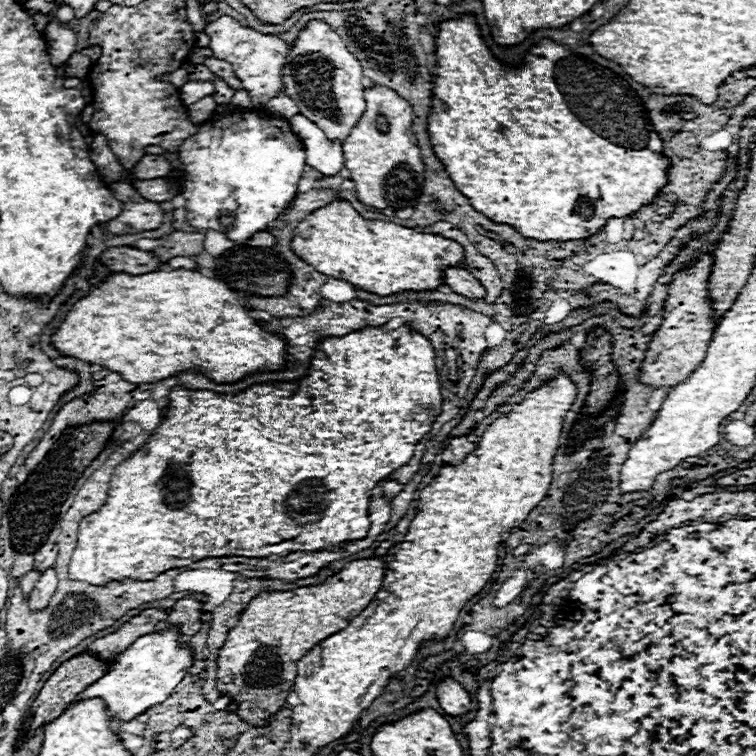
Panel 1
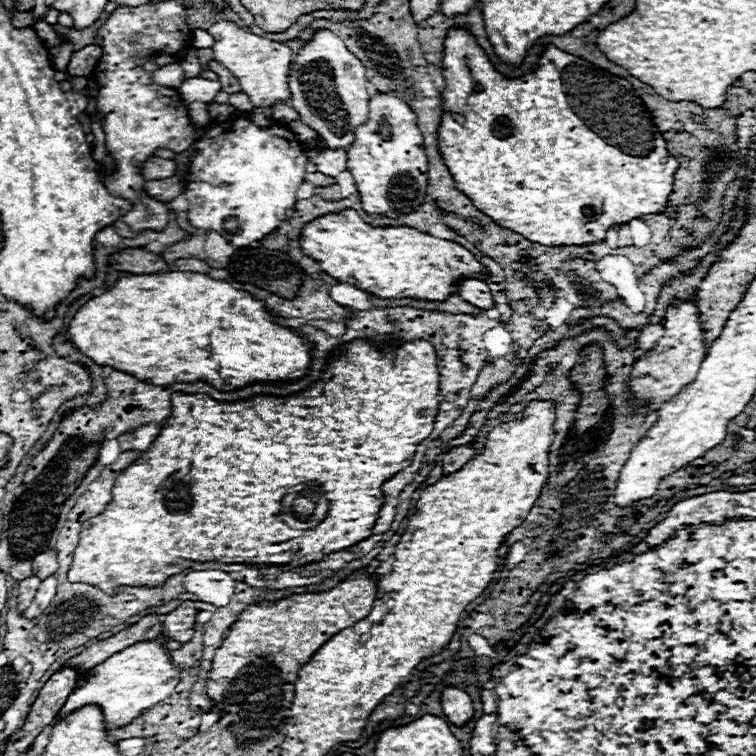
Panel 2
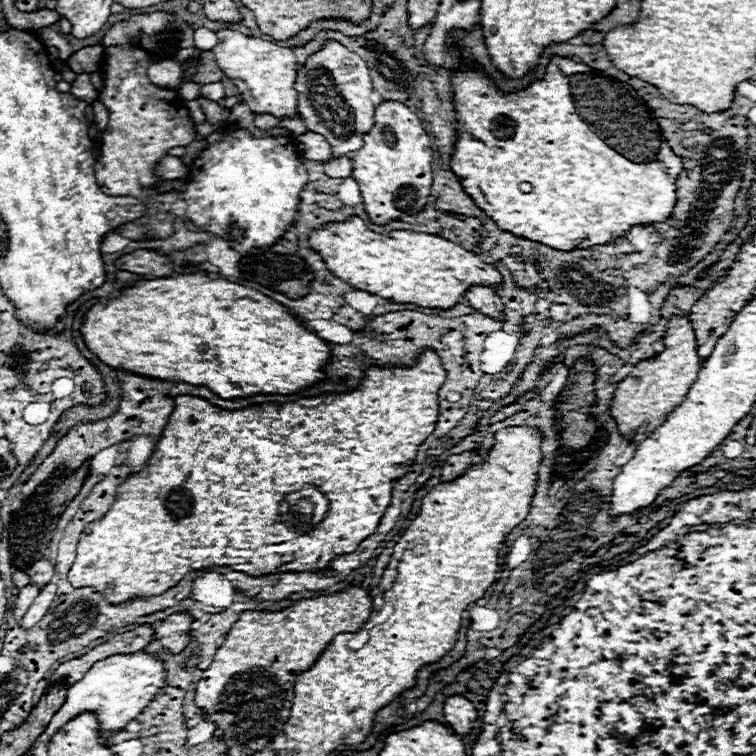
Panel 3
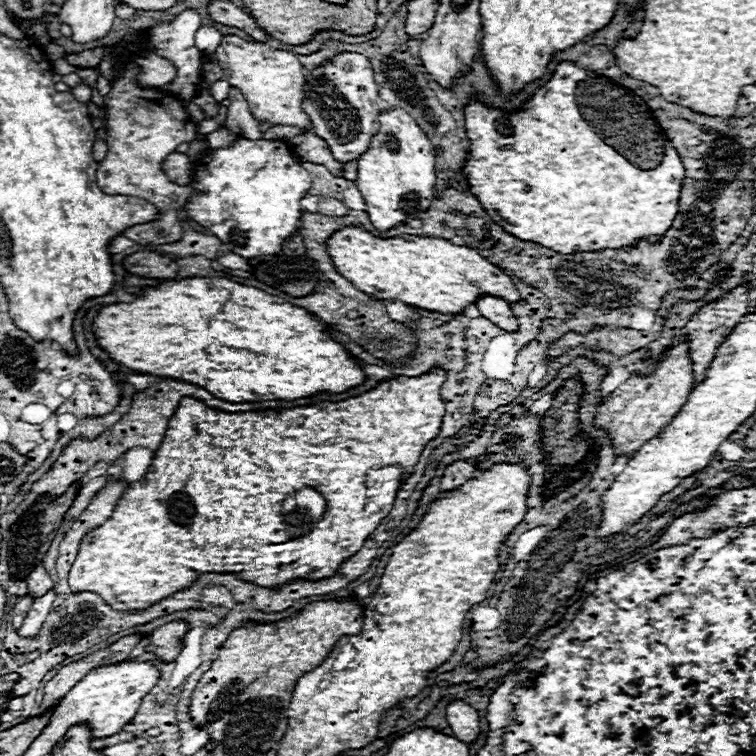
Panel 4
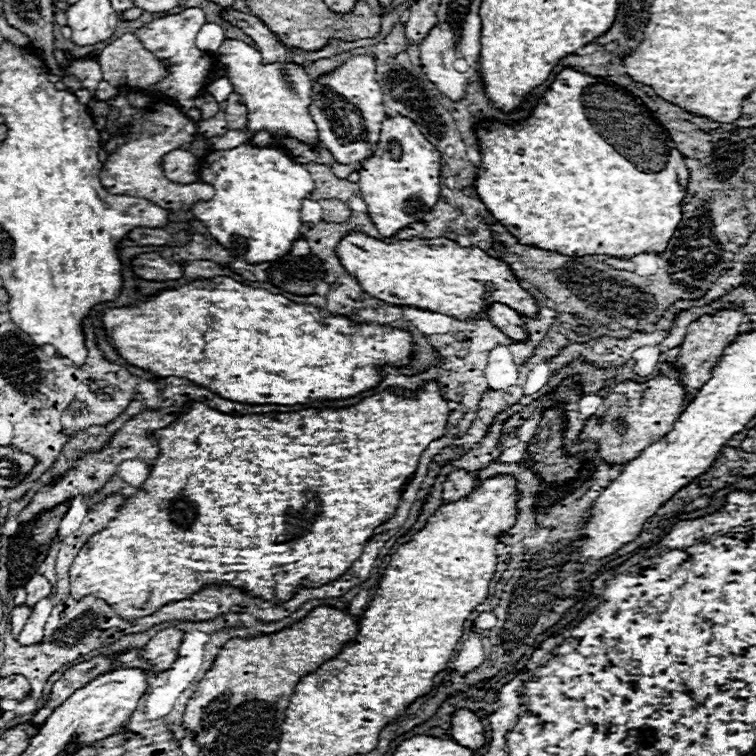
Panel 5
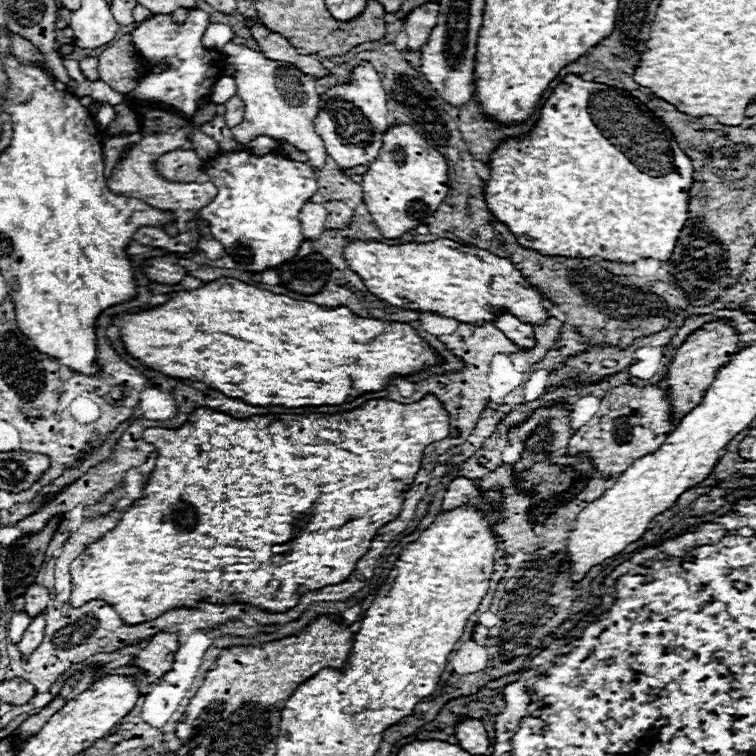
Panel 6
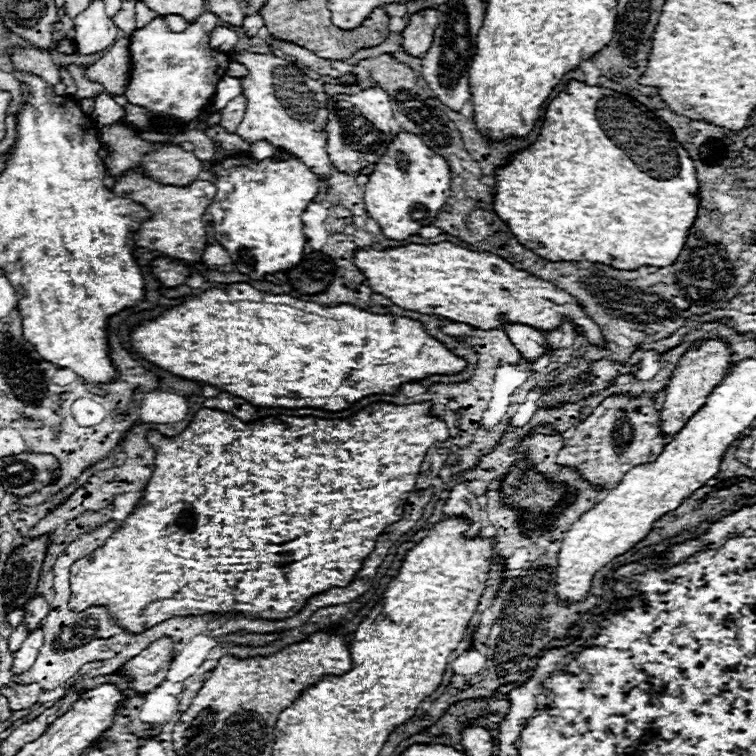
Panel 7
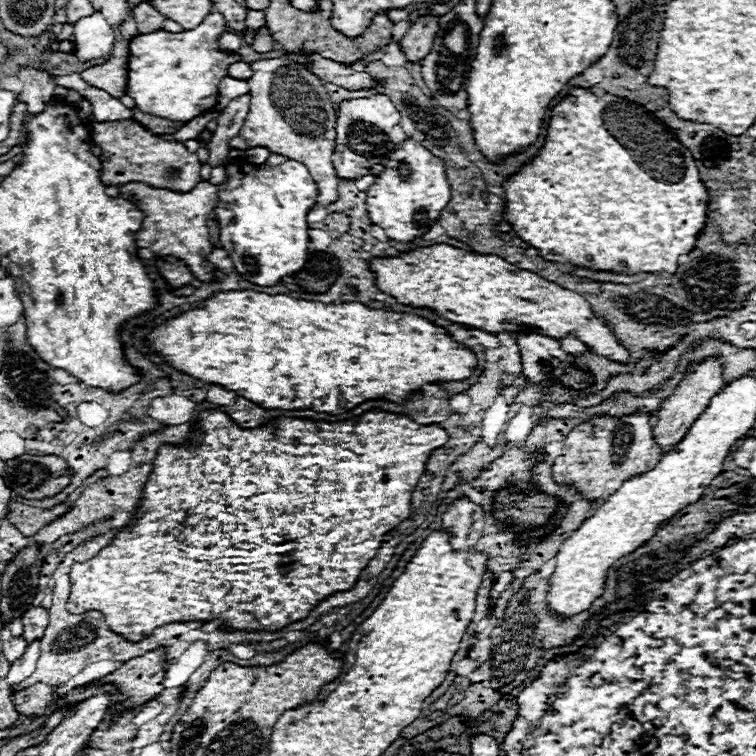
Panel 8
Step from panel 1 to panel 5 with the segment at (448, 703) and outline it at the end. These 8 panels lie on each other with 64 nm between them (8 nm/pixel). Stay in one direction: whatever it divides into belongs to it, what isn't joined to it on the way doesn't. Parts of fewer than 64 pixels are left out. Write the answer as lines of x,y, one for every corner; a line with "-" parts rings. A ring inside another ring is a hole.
458,708
452,716
450,716
450,724
452,724
452,738
470,748
470,750
478,750
484,746
484,726
480,722
480,718
468,710
468,708

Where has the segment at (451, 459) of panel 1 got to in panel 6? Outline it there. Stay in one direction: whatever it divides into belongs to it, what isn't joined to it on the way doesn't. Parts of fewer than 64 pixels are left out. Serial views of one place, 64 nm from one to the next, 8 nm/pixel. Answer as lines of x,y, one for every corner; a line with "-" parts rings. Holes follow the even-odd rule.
460,476
460,478
454,478
446,492
444,492
444,504
442,508
444,510
450,510
450,508
456,508
460,504
476,504
478,502
478,488
474,486
472,480

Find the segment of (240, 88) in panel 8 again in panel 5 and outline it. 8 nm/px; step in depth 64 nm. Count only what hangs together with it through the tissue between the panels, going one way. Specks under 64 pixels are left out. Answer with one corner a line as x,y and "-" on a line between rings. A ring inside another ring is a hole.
220,78
220,80
216,80
214,84
208,86
208,92
214,96
216,102
222,102
222,100
226,100
234,92
234,88
232,88
228,78

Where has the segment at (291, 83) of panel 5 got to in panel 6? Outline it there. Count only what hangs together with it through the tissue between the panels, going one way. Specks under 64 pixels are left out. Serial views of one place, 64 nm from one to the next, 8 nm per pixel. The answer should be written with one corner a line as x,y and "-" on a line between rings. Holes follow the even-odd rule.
228,42
224,48
220,48
220,52
224,52
226,62
236,68
232,76
238,86
238,96
246,106
244,122
232,128
234,140
241,144
248,144
256,136
264,134
274,140
288,142
294,148
306,152
310,166
322,168
328,154
322,138
314,130
314,116
318,112
318,102
320,102
316,92
316,82
310,76
302,74
292,64
266,60
262,52
256,52
242,44

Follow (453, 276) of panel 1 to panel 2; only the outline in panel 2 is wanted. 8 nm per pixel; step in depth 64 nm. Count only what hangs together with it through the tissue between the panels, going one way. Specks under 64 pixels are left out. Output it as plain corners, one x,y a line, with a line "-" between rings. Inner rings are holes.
462,280
462,282
458,284
456,294
458,294
460,298
464,298
466,302
470,302
472,306
478,306
478,308
482,308
482,310
494,308
490,288
488,288
482,280

